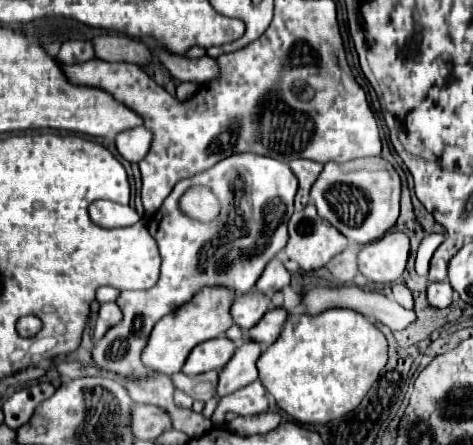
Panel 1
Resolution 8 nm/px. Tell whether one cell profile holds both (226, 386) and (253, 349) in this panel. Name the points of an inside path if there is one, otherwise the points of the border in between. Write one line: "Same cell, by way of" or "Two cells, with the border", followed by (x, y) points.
Same cell, by way of (237, 363)

